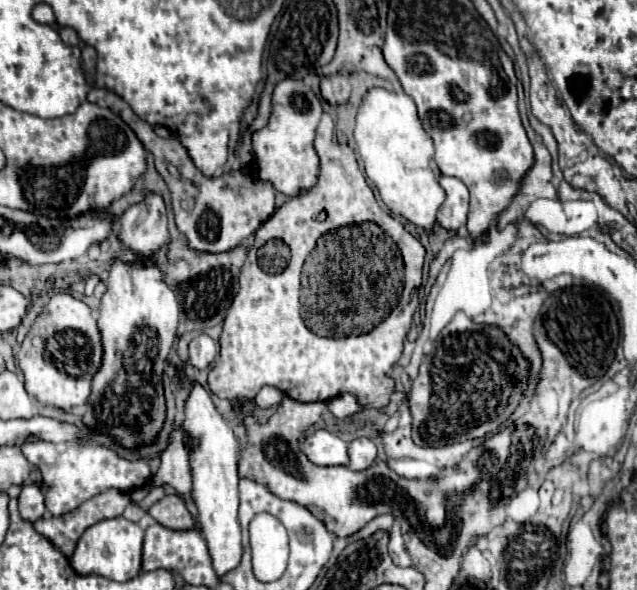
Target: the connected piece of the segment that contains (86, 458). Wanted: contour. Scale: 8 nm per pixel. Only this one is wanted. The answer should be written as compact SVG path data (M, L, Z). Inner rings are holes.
M29 441L29 443L21 445L21 453L25 455L25 459L29 463L39 467L39 471L43 475L43 483L47 485L45 505L51 511L51 515L55 515L55 517L73 511L83 501L87 501L87 499L91 499L97 493L103 493L107 489L115 487L123 493L139 489L151 477L149 465L145 461L141 461L141 459L139 461L127 461L127 459L119 457L115 451L101 447L101 445L89 445L89 447L73 445L59 455L53 443Z

